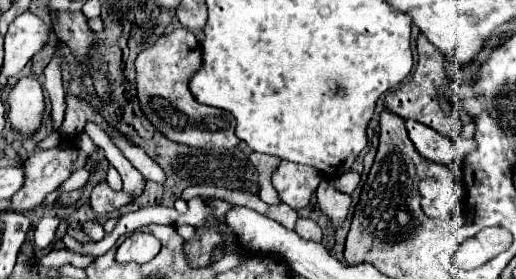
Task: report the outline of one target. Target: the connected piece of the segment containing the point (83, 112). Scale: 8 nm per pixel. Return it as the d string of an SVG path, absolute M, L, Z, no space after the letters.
M65 95L65 119L59 127L59 137L73 137L77 133L81 133L85 129L85 125L97 123L107 135L113 135L113 127L103 119L103 115L99 115L91 103L87 103L85 99L77 97L77 95Z

